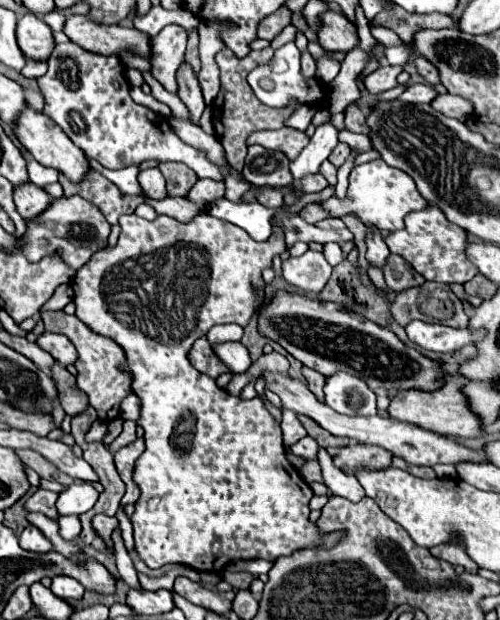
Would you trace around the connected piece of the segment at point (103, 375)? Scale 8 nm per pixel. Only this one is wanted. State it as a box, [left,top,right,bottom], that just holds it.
[40,311,132,423]

